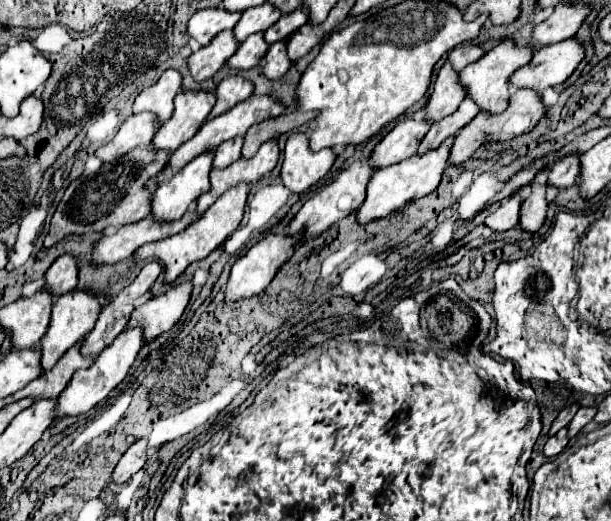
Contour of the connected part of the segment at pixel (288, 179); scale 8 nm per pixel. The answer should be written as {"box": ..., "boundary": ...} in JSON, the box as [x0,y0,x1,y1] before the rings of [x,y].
{"box":[281,132,335,194],"boundary":[[[295,132],[289,136],[283,154],[281,166],[281,182],[293,192],[301,194],[311,188],[319,178],[323,178],[335,160],[333,150],[309,150],[309,140],[305,132]]]}

